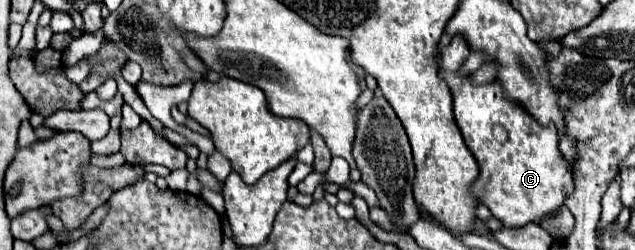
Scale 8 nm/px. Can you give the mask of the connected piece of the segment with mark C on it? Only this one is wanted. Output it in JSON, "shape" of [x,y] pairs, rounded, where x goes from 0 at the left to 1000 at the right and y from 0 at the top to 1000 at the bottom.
{"shape":[[[691,284],[691,308],[710,356],[720,508],[757,676],[745,772],[770,828],[776,868],[795,908],[824,908],[880,836],[890,788],[902,772],[902,708],[880,604],[877,508],[846,492],[820,412],[795,388],[783,324],[745,340],[745,308],[726,284]]]}

